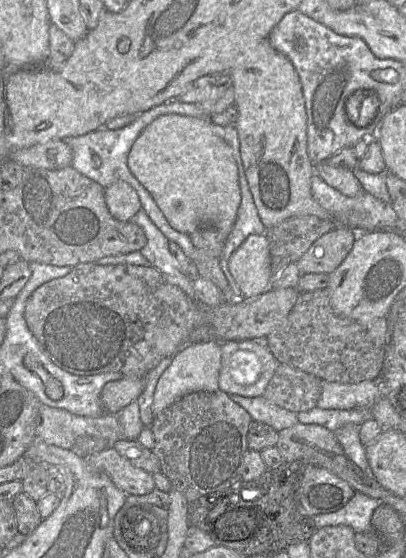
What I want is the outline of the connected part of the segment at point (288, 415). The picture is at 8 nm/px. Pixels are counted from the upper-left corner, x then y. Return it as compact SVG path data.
M238 394L229 396L244 408L253 420L265 423L277 432L299 423L297 413L271 403L264 396L245 397Z

